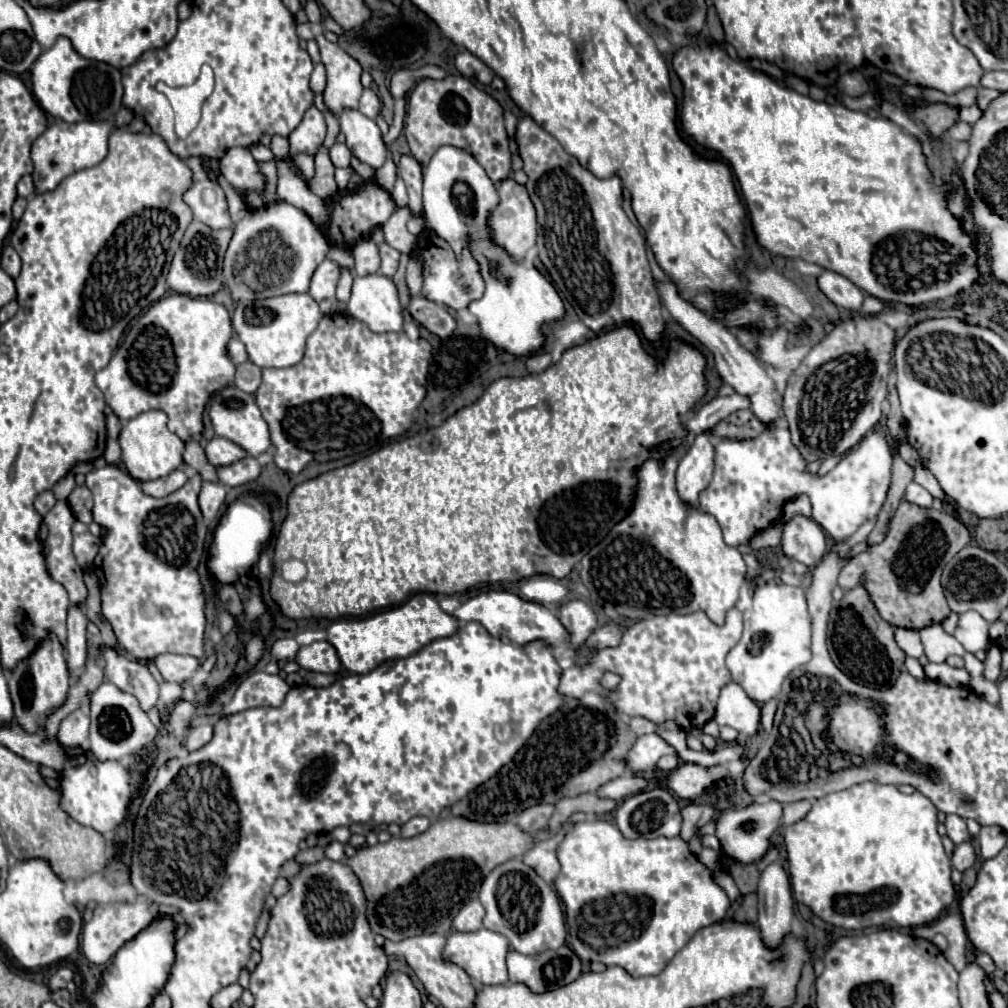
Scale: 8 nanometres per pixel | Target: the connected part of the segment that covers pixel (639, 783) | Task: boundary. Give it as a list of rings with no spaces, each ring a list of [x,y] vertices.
[[[625,774],[621,778],[615,778],[607,784],[603,784],[595,794],[599,798],[609,798],[609,800],[621,802],[621,800],[625,800],[625,798],[629,798],[629,796],[633,796],[645,788],[647,788],[647,780],[637,778],[635,774]]]

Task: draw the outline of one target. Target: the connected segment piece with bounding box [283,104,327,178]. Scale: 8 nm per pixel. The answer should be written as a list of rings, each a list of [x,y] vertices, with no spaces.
[[[315,104],[305,112],[301,124],[289,134],[289,158],[283,158],[291,170],[299,176],[305,178],[301,174],[301,170],[295,166],[295,156],[297,154],[315,154],[315,150],[323,144],[325,138],[325,118],[323,112],[315,108]]]

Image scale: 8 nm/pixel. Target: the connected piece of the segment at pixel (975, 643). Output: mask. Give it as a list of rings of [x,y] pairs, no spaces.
[[[963,612],[959,616],[953,636],[965,646],[967,652],[973,652],[973,654],[979,650],[987,650],[991,644],[989,624],[977,612]]]

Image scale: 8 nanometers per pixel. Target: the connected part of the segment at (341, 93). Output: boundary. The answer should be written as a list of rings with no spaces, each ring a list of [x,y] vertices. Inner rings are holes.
[[[317,36],[317,44],[321,50],[321,62],[327,70],[327,86],[323,90],[327,110],[337,116],[345,108],[357,108],[363,92],[359,82],[363,68],[341,46],[325,40],[325,36]]]

